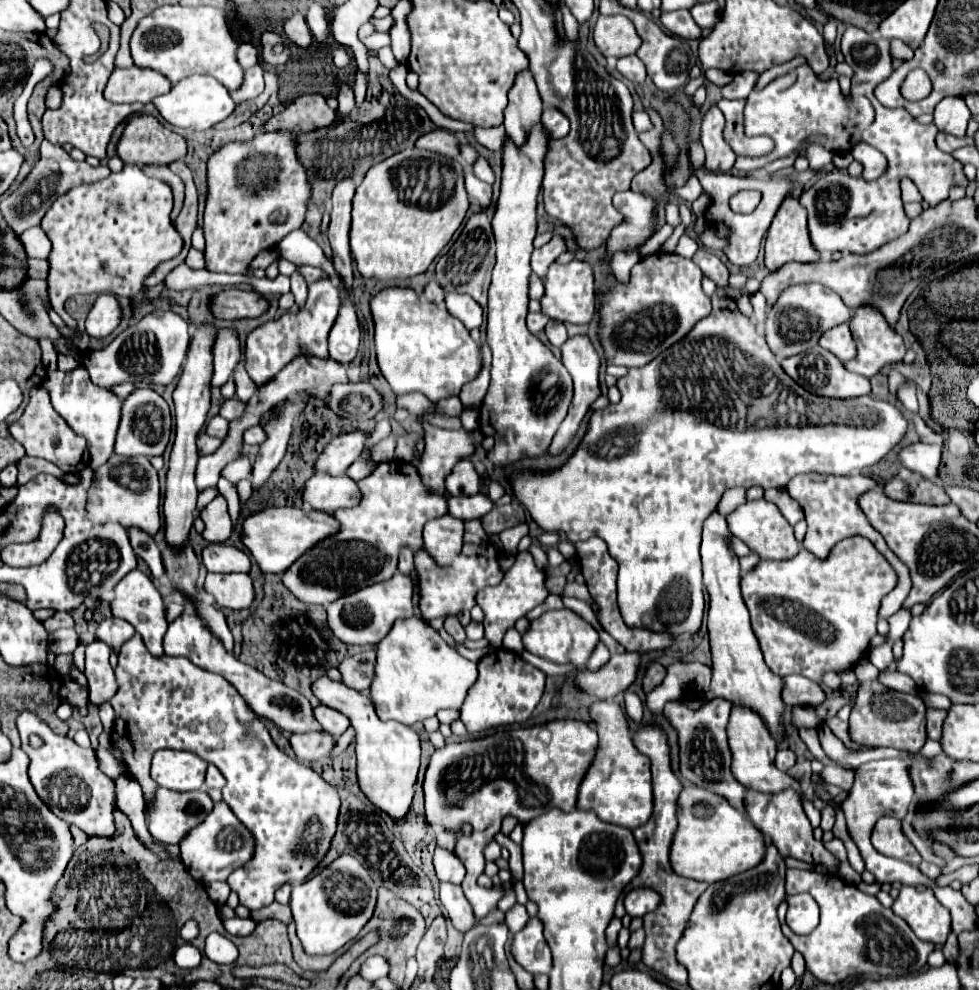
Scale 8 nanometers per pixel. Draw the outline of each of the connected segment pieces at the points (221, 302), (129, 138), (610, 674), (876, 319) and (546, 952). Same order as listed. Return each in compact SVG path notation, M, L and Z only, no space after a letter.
M226 289L212 301L212 313L218 319L240 319L240 317L260 317L266 313L270 303L254 293L240 289Z
M152 115L134 117L118 143L118 157L124 163L170 165L186 155L186 139L164 127Z
M622 653L612 655L612 659L596 673L578 671L576 683L582 691L598 697L598 699L612 699L614 695L626 691L642 665L642 653Z
M866 307L862 311L856 311L850 327L858 345L858 353L854 359L844 363L848 371L864 377L874 377L882 367L904 359L906 345L902 337L890 331L882 315L876 311L866 311Z
M530 917L526 927L512 939L512 957L528 973L549 974L552 968L552 954L542 935L542 923L538 917Z

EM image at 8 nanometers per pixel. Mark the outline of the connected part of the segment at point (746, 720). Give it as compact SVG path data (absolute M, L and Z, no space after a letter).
M732 705L730 721L728 721L728 745L732 753L732 773L734 779L740 781L744 787L750 787L754 791L762 793L776 793L784 791L788 787L796 789L800 793L800 785L790 775L784 775L784 771L774 767L774 755L776 755L776 741L766 725L766 721L752 709L744 705Z

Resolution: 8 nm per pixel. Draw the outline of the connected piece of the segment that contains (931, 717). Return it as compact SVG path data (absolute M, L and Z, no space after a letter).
M928 709L926 719L928 719L928 737L930 739L940 739L942 735L942 723L944 723L946 711L938 711L938 709Z

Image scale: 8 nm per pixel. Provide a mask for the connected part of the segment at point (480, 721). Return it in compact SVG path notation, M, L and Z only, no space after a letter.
M494 649L484 655L478 663L478 671L480 675L470 687L466 701L460 709L460 719L466 725L468 733L478 737L484 731L500 725L524 723L542 697L546 675L534 665L526 663L518 653L508 649Z

